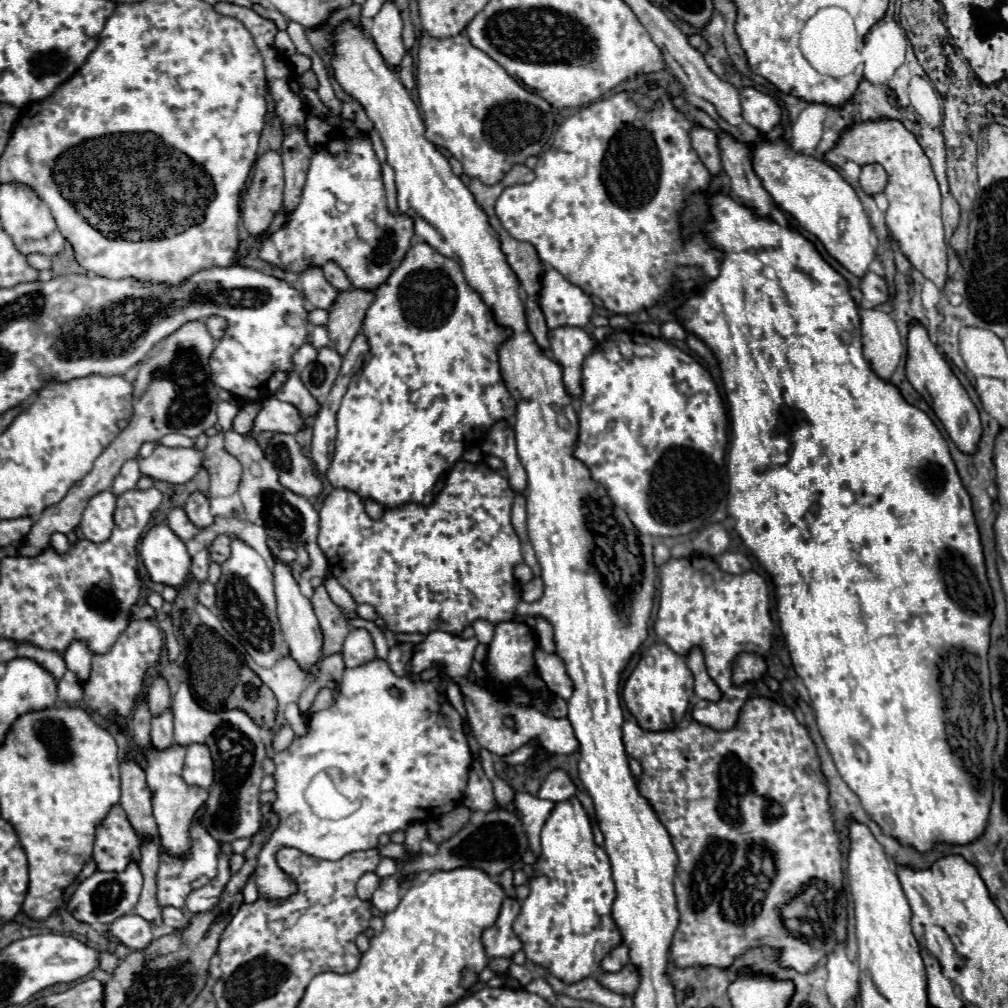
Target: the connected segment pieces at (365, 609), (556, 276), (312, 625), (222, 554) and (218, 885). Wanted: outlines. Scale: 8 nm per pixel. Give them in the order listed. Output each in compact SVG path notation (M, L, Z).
M364 603L364 605L358 605L358 607L356 607L356 611L358 611L358 615L360 615L362 619L374 621L374 623L376 623L380 629L384 629L384 627L386 627L386 623L384 623L384 621L382 621L382 619L376 615L376 611L374 611L372 607L368 607L366 603Z
M548 269L542 279L540 305L548 329L556 329L564 325L586 327L588 317L594 311L594 305L592 301L588 301L588 295L580 287L572 285L556 269Z
M278 557L274 559L274 593L276 593L276 601L278 601L278 619L280 619L280 627L282 633L288 641L290 647L290 655L300 663L300 667L310 669L310 665L316 665L318 659L322 659L320 655L320 647L322 647L322 631L318 625L318 619L314 615L312 603L302 595L296 579L290 573L290 565L280 561Z
M218 535L210 545L208 551L212 555L212 561L216 563L224 563L230 555L230 537L228 535Z
M220 855L220 861L218 861L218 875L204 887L192 891L186 899L186 907L192 911L192 913L206 913L210 911L212 907L218 905L218 899L226 887L230 879L230 863L228 863L228 855Z

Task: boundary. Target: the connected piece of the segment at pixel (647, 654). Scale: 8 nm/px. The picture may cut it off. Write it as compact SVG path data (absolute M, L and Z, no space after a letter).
M656 643L642 653L636 669L626 679L622 689L622 697L626 701L628 711L638 719L638 725L644 731L666 731L676 727L686 715L692 695L694 695L692 671L688 669L686 661L664 643Z

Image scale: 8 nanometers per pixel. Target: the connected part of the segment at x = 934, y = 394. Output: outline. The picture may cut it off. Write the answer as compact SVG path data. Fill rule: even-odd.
M912 323L908 331L908 341L906 341L906 377L912 383L912 387L926 399L926 403L934 409L938 419L942 421L944 429L948 431L950 439L958 445L960 451L964 453L974 453L978 449L978 441L982 435L982 425L978 417L978 409L970 401L966 389L962 383L956 379L944 357L938 353L936 345L930 341L928 331L920 323Z

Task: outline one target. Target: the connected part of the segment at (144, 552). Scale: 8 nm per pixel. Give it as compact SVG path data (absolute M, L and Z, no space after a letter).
M154 525L140 543L142 563L148 569L152 581L180 587L190 571L190 555L186 545L166 525Z

